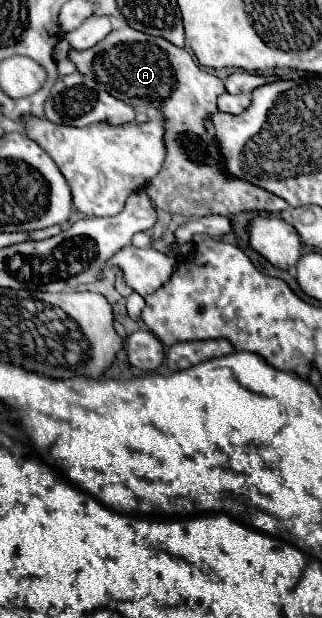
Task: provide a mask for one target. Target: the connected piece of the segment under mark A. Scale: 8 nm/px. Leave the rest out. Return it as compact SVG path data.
M125 25L111 31L91 49L71 49L69 59L79 73L99 81L99 85L103 85L113 97L123 99L139 111L145 107L157 107L163 111L163 117L167 119L167 157L161 171L149 181L149 187L145 187L145 193L155 207L187 219L235 215L241 211L281 213L289 207L281 197L275 197L265 189L247 181L231 181L223 175L223 159L219 157L215 139L207 135L203 121L217 111L217 97L225 93L225 85L219 77L195 65L185 49L175 47L163 37L153 37Z

